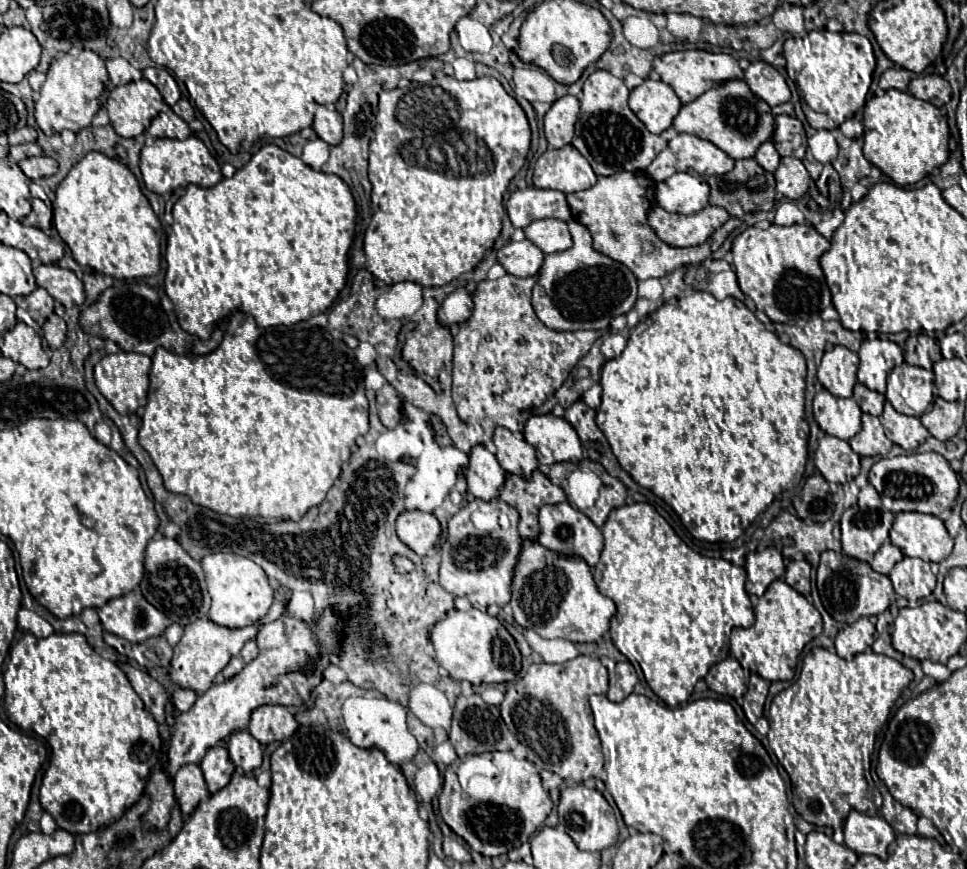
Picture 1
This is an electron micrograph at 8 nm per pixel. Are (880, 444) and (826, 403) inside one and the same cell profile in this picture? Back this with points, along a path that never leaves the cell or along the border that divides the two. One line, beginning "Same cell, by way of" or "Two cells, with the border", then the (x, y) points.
Two cells, with the border (849, 441), (851, 440), (851, 438), (853, 438), (853, 436), (855, 436), (855, 434), (858, 434), (861, 431), (862, 413)

